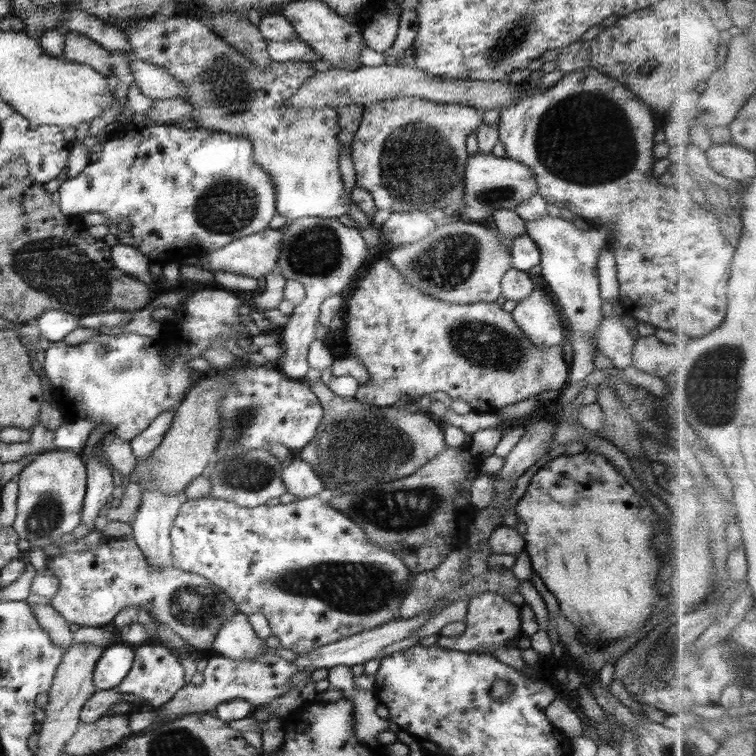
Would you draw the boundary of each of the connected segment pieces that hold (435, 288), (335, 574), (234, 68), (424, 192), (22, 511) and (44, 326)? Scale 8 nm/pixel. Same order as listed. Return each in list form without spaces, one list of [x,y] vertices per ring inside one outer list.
[[[464,220],[455,222],[455,223],[447,223],[443,225],[439,225],[434,229],[433,233],[430,235],[426,235],[426,237],[418,240],[418,242],[413,242],[410,245],[398,245],[390,254],[388,254],[388,260],[394,264],[394,268],[406,278],[406,282],[408,284],[412,284],[416,290],[420,290],[420,292],[424,292],[424,294],[428,294],[428,296],[432,296],[432,298],[436,300],[444,300],[444,302],[450,302],[450,304],[476,304],[476,302],[496,302],[500,295],[502,294],[501,290],[501,280],[504,274],[508,272],[509,268],[512,268],[511,257],[508,252],[510,252],[510,248],[506,247],[502,243],[502,233],[498,230],[498,228],[492,228],[485,224],[478,224],[478,222],[467,222]]]
[[[328,495],[299,499],[290,504],[277,504],[272,507],[266,505],[257,508],[241,508],[239,504],[232,501],[216,499],[206,496],[196,500],[184,501],[179,509],[179,514],[174,520],[170,540],[172,540],[172,556],[174,556],[174,566],[184,572],[191,572],[205,579],[210,580],[217,588],[224,592],[232,603],[236,604],[237,610],[242,614],[254,614],[262,612],[268,619],[272,634],[279,638],[280,647],[293,650],[297,654],[310,652],[322,645],[338,642],[338,640],[362,632],[363,630],[373,629],[392,621],[396,611],[399,611],[401,599],[404,597],[405,590],[414,572],[409,570],[400,560],[400,556],[384,550],[381,546],[376,546],[372,540],[366,536],[364,530],[356,525],[350,517],[345,516],[341,511],[336,511],[328,501]]]
[[[170,11],[162,15],[134,19],[118,30],[125,35],[136,56],[140,56],[144,62],[166,68],[170,76],[174,76],[184,86],[181,99],[193,107],[191,120],[199,128],[206,128],[210,132],[228,132],[232,136],[244,137],[252,142],[256,164],[260,164],[260,168],[268,172],[276,188],[276,210],[279,215],[287,220],[309,216],[338,219],[342,214],[351,212],[350,203],[354,204],[354,200],[351,193],[345,190],[339,169],[339,108],[285,108],[285,101],[294,96],[308,78],[316,74],[316,69],[310,63],[272,61],[268,67],[258,67],[228,42],[220,39],[207,21],[202,23],[201,18],[176,16]]]
[[[417,96],[372,102],[363,108],[360,126],[352,137],[355,186],[368,190],[384,215],[406,211],[430,213],[459,203],[464,198],[464,169],[471,156],[466,150],[466,138],[482,124],[482,116],[467,105],[434,103]]]
[[[62,449],[40,454],[16,477],[19,492],[16,501],[17,516],[11,528],[26,547],[59,544],[62,535],[72,533],[82,523],[87,467],[82,462],[81,455],[81,452]]]
[[[50,309],[42,312],[40,316],[34,320],[40,328],[40,334],[43,338],[47,338],[50,343],[62,341],[62,339],[76,330],[80,326],[74,314],[68,314],[69,311]]]

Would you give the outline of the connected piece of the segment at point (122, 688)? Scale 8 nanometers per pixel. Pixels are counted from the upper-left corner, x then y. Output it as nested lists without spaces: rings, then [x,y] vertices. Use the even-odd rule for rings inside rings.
[[[139,645],[134,648],[132,669],[117,686],[120,693],[136,694],[142,698],[142,706],[146,709],[157,709],[166,704],[174,696],[180,695],[184,688],[188,689],[184,679],[184,667],[178,655],[168,647],[161,645]]]

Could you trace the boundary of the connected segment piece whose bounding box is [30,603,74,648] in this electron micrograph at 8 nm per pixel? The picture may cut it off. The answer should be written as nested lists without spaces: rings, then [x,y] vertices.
[[[30,603],[30,608],[34,612],[34,618],[39,625],[48,632],[48,637],[52,643],[60,647],[68,648],[74,644],[73,632],[69,627],[69,622],[48,603]]]

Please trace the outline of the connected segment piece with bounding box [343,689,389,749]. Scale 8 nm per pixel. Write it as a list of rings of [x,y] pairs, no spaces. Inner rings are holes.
[[[356,689],[354,693],[343,693],[343,698],[352,700],[354,706],[353,730],[362,745],[376,749],[380,743],[378,735],[389,730],[389,720],[378,716],[376,706],[380,703],[373,691]]]

